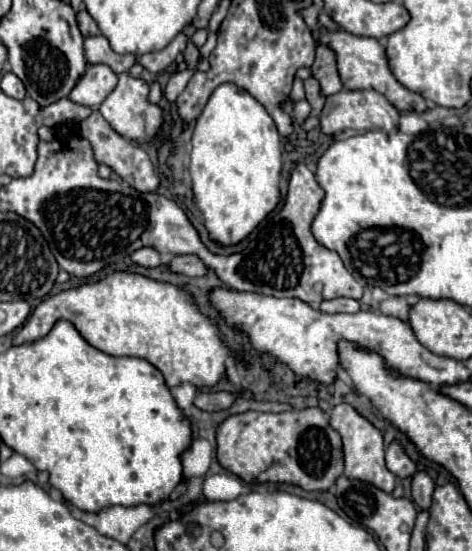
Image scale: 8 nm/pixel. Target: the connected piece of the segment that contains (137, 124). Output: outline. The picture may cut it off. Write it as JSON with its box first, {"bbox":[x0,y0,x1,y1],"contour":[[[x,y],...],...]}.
{"bbox":[100,71,164,143],"contour":[[[128,71],[118,75],[118,85],[100,105],[100,113],[116,133],[120,133],[130,141],[140,141],[140,143],[154,141],[154,137],[160,133],[164,123],[162,107],[148,103],[148,83],[144,79],[132,77]]]}

